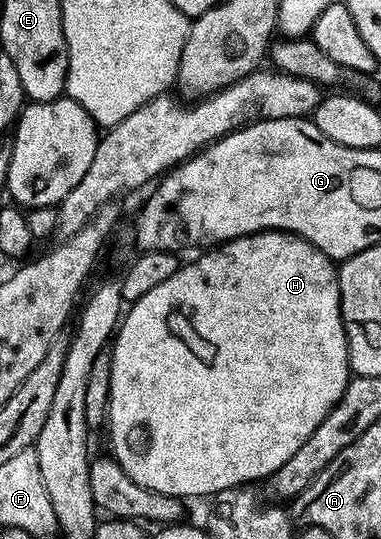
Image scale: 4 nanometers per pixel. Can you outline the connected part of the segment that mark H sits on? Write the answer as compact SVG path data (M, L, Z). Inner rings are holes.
M258 231L239 239L229 239L217 249L199 254L195 263L183 262L168 281L156 285L149 293L144 293L140 301L129 304L120 320L120 326L112 339L110 364L112 365L112 385L110 386L110 410L108 412L108 432L114 446L113 458L140 485L165 495L207 495L213 497L229 487L253 484L253 479L265 480L273 475L280 465L312 437L316 425L328 417L328 413L340 401L344 389L349 385L352 372L346 334L342 324L340 309L340 289L335 260L329 259L320 249L316 249L306 239L291 235L288 231Z

